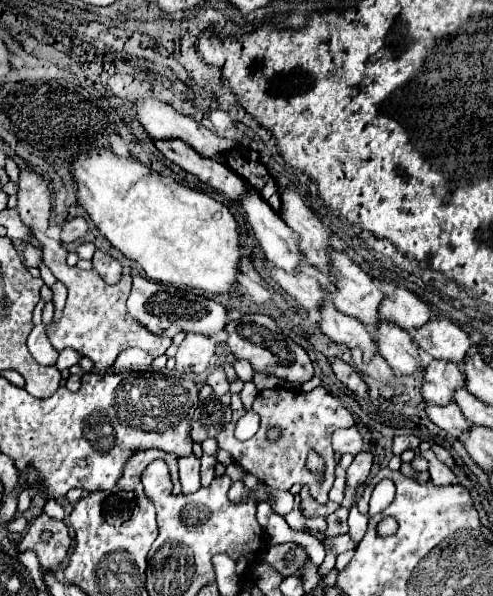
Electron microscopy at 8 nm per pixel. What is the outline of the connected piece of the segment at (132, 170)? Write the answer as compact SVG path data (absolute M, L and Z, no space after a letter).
M105 149L81 153L73 165L73 177L79 187L79 205L85 207L91 221L109 239L109 243L125 257L137 261L149 279L177 287L185 285L215 295L235 291L237 271L241 267L241 233L235 217L223 203L179 185L171 177L163 177L135 159L117 157Z

